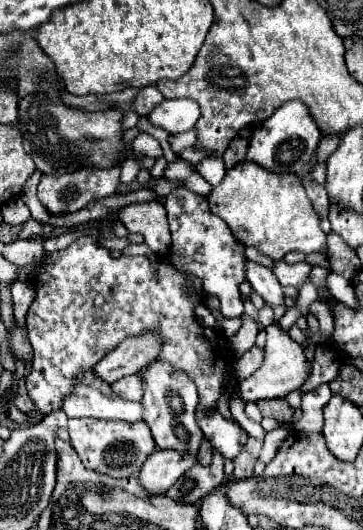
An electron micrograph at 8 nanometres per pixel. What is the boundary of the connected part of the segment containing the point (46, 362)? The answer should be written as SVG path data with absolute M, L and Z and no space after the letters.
M79 237L71 247L57 251L55 257L57 261L37 275L33 283L37 295L27 311L27 329L35 357L25 385L35 409L43 415L59 411L65 393L77 381L77 371L93 369L119 341L141 333L141 329L149 329L149 325L157 325L163 337L157 359L165 359L189 373L199 389L199 427L215 451L227 459L235 459L249 435L217 411L211 415L205 413L223 391L223 377L231 355L227 353L225 337L197 321L193 309L199 297L189 277L165 261L159 261L159 271L153 273L151 261L145 255L111 259L109 251L99 247L95 237Z

